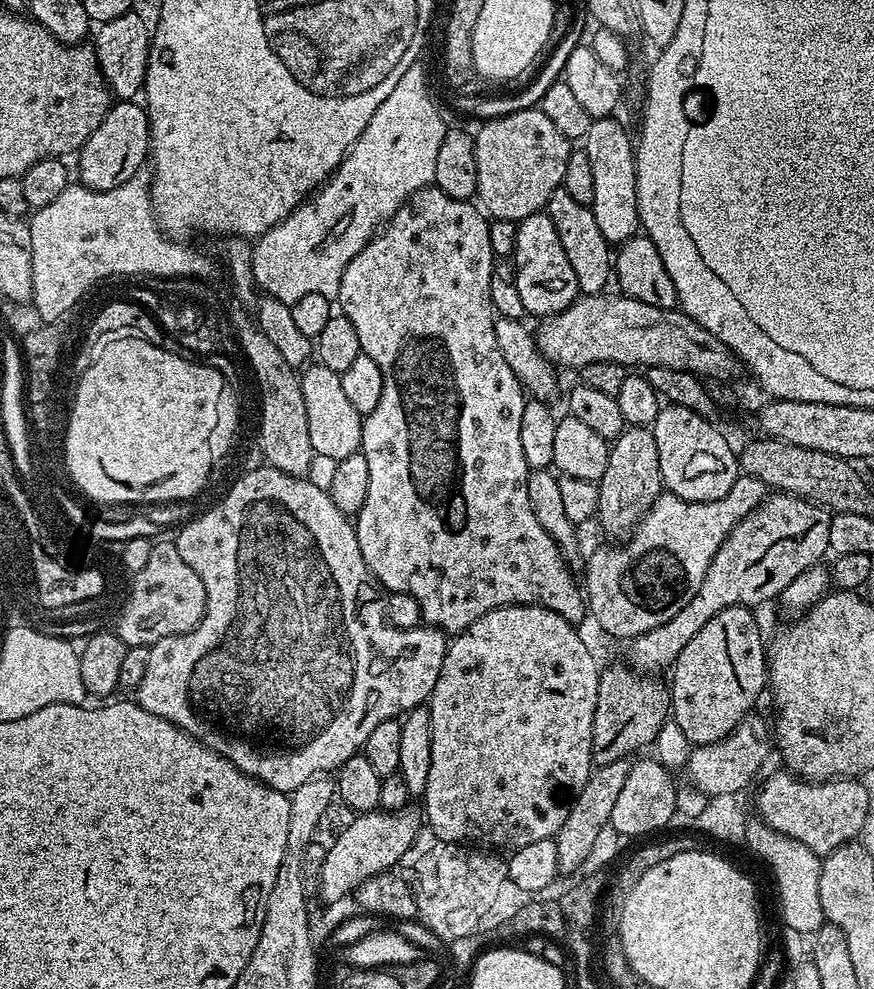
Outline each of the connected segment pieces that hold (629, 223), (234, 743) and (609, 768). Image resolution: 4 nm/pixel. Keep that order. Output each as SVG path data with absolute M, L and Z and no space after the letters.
M601 116L599 118L593 119L590 130L587 134L584 135L584 139L582 141L582 151L584 151L584 153L587 154L590 158L590 170L594 174L594 198L592 199L590 207L592 213L594 214L594 218L598 222L598 226L600 229L602 229L602 238L606 238L609 245L612 246L625 244L631 236L637 235L638 229L640 228L640 215L638 214L638 194L636 193L636 154L634 151L633 137L628 137L627 130L624 129L618 121L616 121L616 118L613 118L612 116Z
M268 466L244 479L236 487L236 491L232 492L231 499L221 504L216 511L210 512L209 516L204 515L202 520L185 523L182 528L184 529L174 536L178 554L182 554L183 560L194 566L198 578L202 578L202 586L206 586L206 610L202 622L198 622L194 630L181 636L162 638L147 649L146 674L134 690L134 700L150 710L150 714L166 718L166 722L170 722L175 728L181 728L204 747L213 748L235 768L270 785L278 794L291 794L298 790L298 786L302 786L302 782L310 782L321 774L335 773L337 768L344 765L346 758L357 755L378 722L386 722L412 708L421 707L431 697L438 682L438 674L442 674L442 662L448 652L449 637L439 628L395 628L393 624L389 624L382 596L380 600L380 583L362 558L355 523L350 519L349 513L333 502L327 491L312 485L303 475L292 476Z
M631 759L599 765L586 782L586 786L582 786L582 790L577 792L576 799L568 805L566 822L562 822L554 837L558 846L558 866L561 873L576 874L584 867L598 834L607 824L612 823L614 801L618 799L618 793L622 790L622 785L626 782L626 774L630 774L632 765Z

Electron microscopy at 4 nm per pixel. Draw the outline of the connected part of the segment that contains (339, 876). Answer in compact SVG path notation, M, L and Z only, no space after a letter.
M409 806L394 812L377 810L355 815L352 818L354 820L337 836L334 844L327 847L324 861L319 865L321 896L328 902L338 904L343 899L347 899L352 893L355 893L356 888L367 878L372 878L374 874L391 871L415 842L420 824L422 828L421 811L419 809L414 810L414 808Z

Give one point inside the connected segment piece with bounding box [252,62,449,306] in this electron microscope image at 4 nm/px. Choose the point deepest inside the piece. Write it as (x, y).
(307, 253)

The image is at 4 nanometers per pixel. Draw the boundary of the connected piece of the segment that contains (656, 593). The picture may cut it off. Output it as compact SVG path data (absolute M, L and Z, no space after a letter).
M745 474L737 475L734 486L721 500L688 502L673 492L661 494L653 502L652 508L641 517L631 535L623 541L625 544L621 548L600 548L589 556L587 553L582 588L586 593L587 611L596 619L597 626L606 635L628 642L633 636L640 636L670 622L670 618L674 618L674 614L678 614L678 610L682 610L682 606L686 606L694 594L698 594L698 586L702 586L714 554L718 554L722 542L726 542L736 523L749 516L764 501L765 495L765 484L759 478Z

